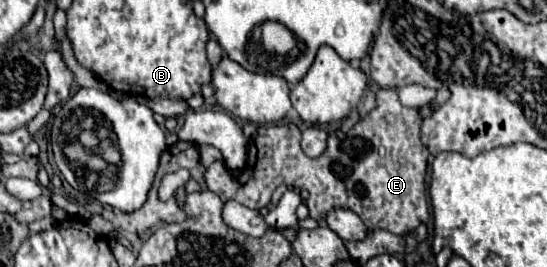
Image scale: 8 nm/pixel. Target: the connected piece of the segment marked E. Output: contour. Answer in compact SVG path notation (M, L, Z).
M378 89L376 95L386 95L386 105L376 107L360 119L346 135L338 131L328 135L326 151L310 159L300 149L300 129L294 123L258 127L258 135L250 145L254 165L242 173L242 181L230 175L222 161L208 167L206 185L222 201L234 199L250 209L262 209L270 203L274 189L280 183L306 187L310 193L306 205L310 217L320 221L328 209L350 209L358 213L368 231L384 229L394 235L406 235L420 223L430 219L426 201L426 171L428 149L420 141L422 117L418 109L404 107L396 89Z

